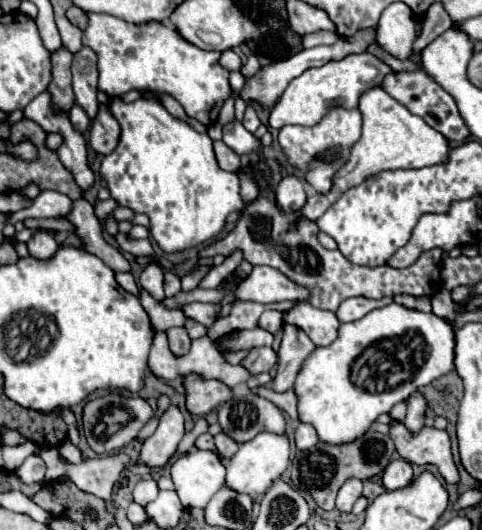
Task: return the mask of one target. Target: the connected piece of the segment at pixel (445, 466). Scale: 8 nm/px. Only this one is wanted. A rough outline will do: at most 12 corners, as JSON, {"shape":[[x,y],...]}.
{"shape":[[406,403],[390,415],[390,437],[400,457],[434,465],[446,483],[458,485],[448,433],[424,427],[410,437],[402,425]]}

